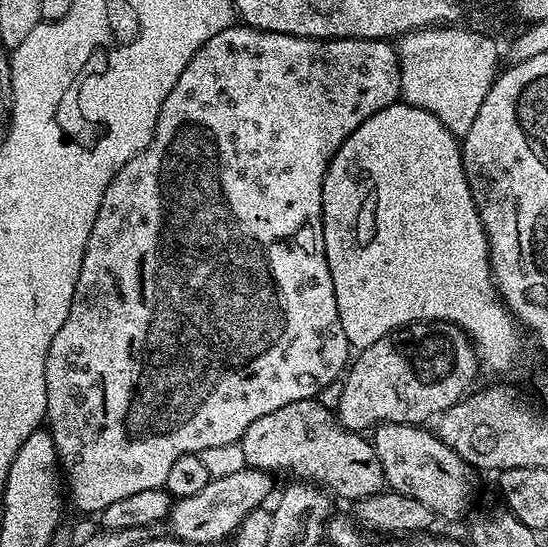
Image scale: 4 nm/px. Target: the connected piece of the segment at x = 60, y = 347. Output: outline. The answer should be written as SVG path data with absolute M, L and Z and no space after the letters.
M235 23L220 31L220 35L212 35L192 55L188 67L176 79L176 87L168 91L164 107L160 107L156 131L148 147L124 163L112 183L108 183L108 191L104 191L96 223L92 223L92 235L88 235L68 319L64 319L64 327L56 331L56 339L48 347L44 421L54 439L59 466L68 478L69 496L74 496L75 507L84 512L81 514L98 515L128 495L163 488L172 463L180 455L202 455L205 449L222 449L233 441L241 442L244 431L256 419L288 407L288 403L317 398L343 376L352 357L352 346L340 323L324 247L322 188L326 168L356 127L372 114L395 104L401 91L398 51L386 39L297 37Z

